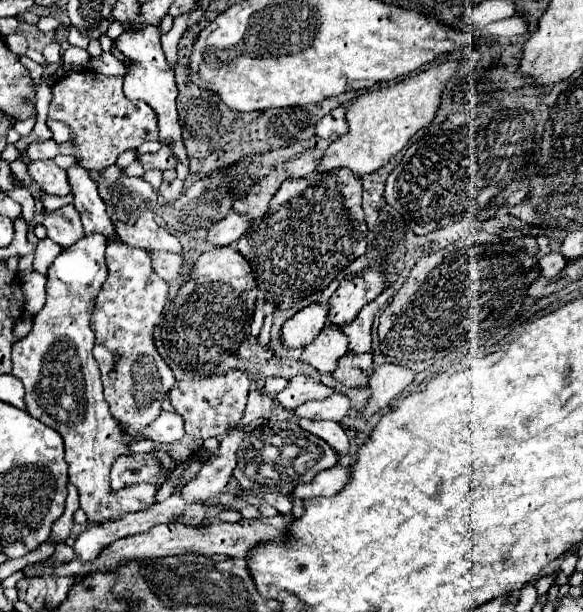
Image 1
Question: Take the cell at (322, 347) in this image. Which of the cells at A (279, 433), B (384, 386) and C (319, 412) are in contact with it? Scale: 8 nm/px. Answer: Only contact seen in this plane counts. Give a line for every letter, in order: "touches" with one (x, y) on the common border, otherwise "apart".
A: apart
B: apart
C: apart

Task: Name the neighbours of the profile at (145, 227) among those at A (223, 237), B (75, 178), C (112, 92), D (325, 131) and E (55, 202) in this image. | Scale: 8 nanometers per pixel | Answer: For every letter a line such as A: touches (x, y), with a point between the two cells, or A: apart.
A: apart
B: touches (106, 208)
C: touches (107, 166)
D: apart
E: apart

